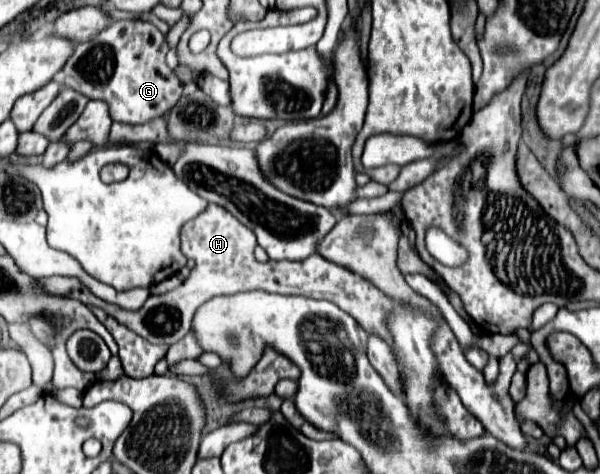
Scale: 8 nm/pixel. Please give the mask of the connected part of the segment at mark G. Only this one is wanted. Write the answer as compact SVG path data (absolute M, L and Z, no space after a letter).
M121 19L111 27L105 27L91 41L75 47L63 67L63 85L79 91L87 99L107 103L113 121L141 125L163 115L183 93L181 81L165 63L167 51L165 35L155 25Z

